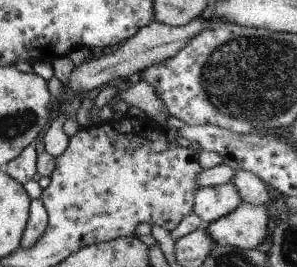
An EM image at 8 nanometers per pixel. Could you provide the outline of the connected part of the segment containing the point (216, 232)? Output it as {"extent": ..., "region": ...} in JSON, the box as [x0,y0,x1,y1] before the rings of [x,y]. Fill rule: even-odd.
{"extent":[204,204,270,249],"region":[[[238,204],[238,208],[205,225],[204,230],[216,245],[257,249],[267,242],[270,212],[267,205]]]}

